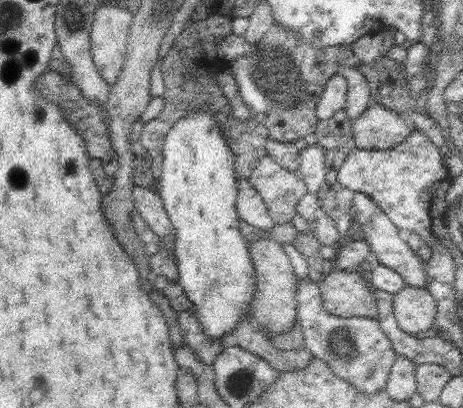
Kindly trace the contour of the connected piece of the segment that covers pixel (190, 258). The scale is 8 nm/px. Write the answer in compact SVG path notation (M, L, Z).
M196 110L184 114L170 132L164 136L162 146L162 174L154 190L160 194L164 202L164 210L174 228L174 258L178 266L178 284L182 286L186 298L192 302L192 310L196 312L198 324L204 334L214 340L224 340L236 326L250 316L250 306L256 290L256 270L250 258L248 242L238 232L238 182L234 180L234 154L222 138L218 122L212 118L208 110Z

